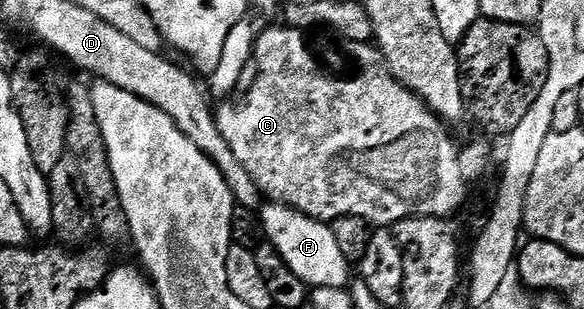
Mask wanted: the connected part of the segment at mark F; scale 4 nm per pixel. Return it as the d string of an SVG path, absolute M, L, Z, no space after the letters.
M267 203L261 209L261 228L266 240L278 251L281 259L289 263L293 275L300 277L308 287L341 289L352 280L352 266L345 255L341 255L341 246L337 244L337 239L333 239L333 231L328 222L315 221L288 205Z

